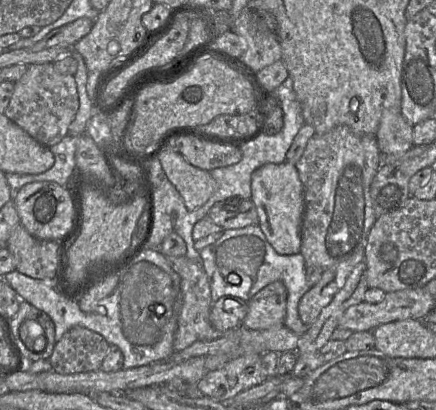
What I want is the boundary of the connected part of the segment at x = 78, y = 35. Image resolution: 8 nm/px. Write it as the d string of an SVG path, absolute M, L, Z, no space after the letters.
M79 18L69 24L50 31L41 41L30 49L40 51L52 47L73 48L73 46L92 29L94 21L89 18Z

